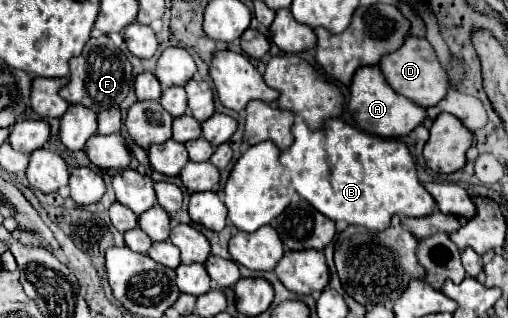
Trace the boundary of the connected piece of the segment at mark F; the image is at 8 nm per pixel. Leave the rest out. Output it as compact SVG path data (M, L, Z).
M102 34L98 38L90 38L82 54L70 60L70 82L60 90L60 96L70 104L88 106L98 114L112 106L118 106L132 90L132 84L134 74L130 60L120 48L114 46L114 42L108 36Z

